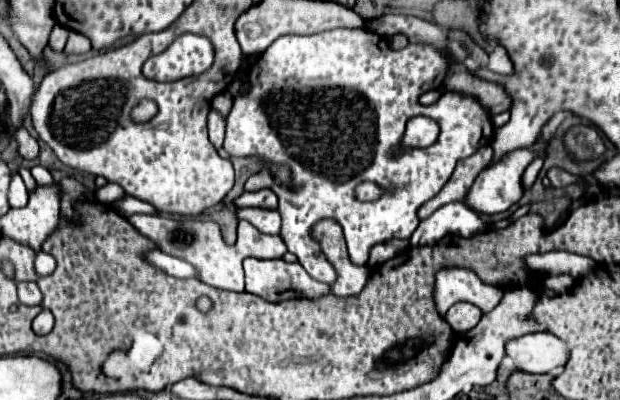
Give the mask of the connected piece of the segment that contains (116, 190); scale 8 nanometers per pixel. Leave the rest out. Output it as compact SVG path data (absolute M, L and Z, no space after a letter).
M107 182L103 188L97 188L95 190L95 198L99 200L99 202L107 202L107 204L113 204L115 200L119 200L123 196L123 188L119 186L119 184L111 184L111 182Z

